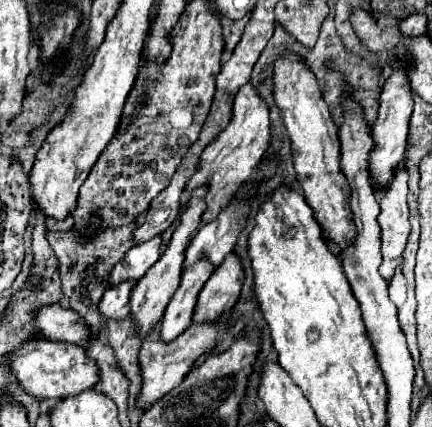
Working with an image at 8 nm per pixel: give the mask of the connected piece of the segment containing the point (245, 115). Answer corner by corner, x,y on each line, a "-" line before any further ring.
244,84
236,98
234,98
234,116
226,130
218,134
216,140
208,144
208,148
202,152
198,168
194,176
188,180
188,186
184,188
184,194
180,198
180,214
188,208
188,202
192,198
192,192
196,188
206,188
206,212
202,214
202,224
212,222
218,218
218,214
228,206
230,198
238,190
238,186
250,178
252,168
260,162
266,148
270,144
270,122
268,122
268,106
258,96
256,88
252,84

